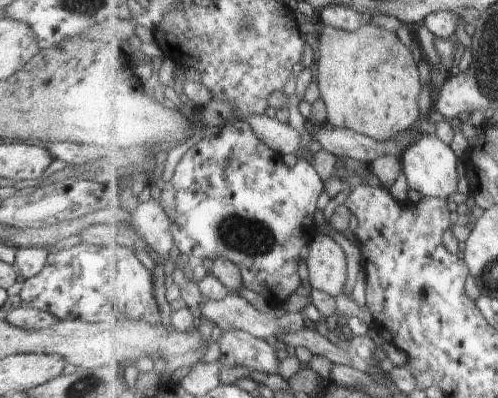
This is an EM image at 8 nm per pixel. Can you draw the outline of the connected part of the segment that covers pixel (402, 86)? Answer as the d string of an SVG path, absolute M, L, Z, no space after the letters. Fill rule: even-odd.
M368 23L357 31L327 25L320 38L319 72L321 93L329 104L329 122L334 127L348 127L359 133L387 141L410 129L421 117L421 98L425 87L420 64L411 46L406 46L396 31Z

